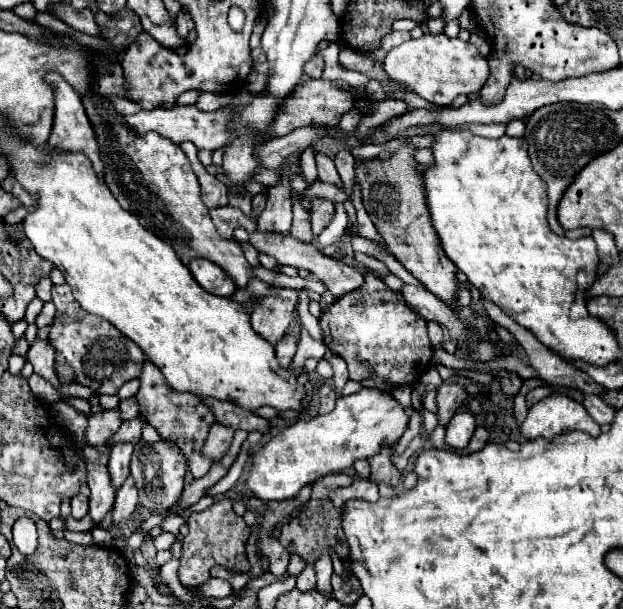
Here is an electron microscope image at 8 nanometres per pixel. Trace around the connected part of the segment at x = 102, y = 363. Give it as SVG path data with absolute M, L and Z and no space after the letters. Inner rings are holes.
M62 283L52 287L52 301L56 305L56 319L50 325L50 345L56 349L56 365L68 365L76 373L76 383L90 387L94 393L116 395L116 391L130 379L140 377L144 351L122 335L106 319L84 311L72 297L72 289Z

